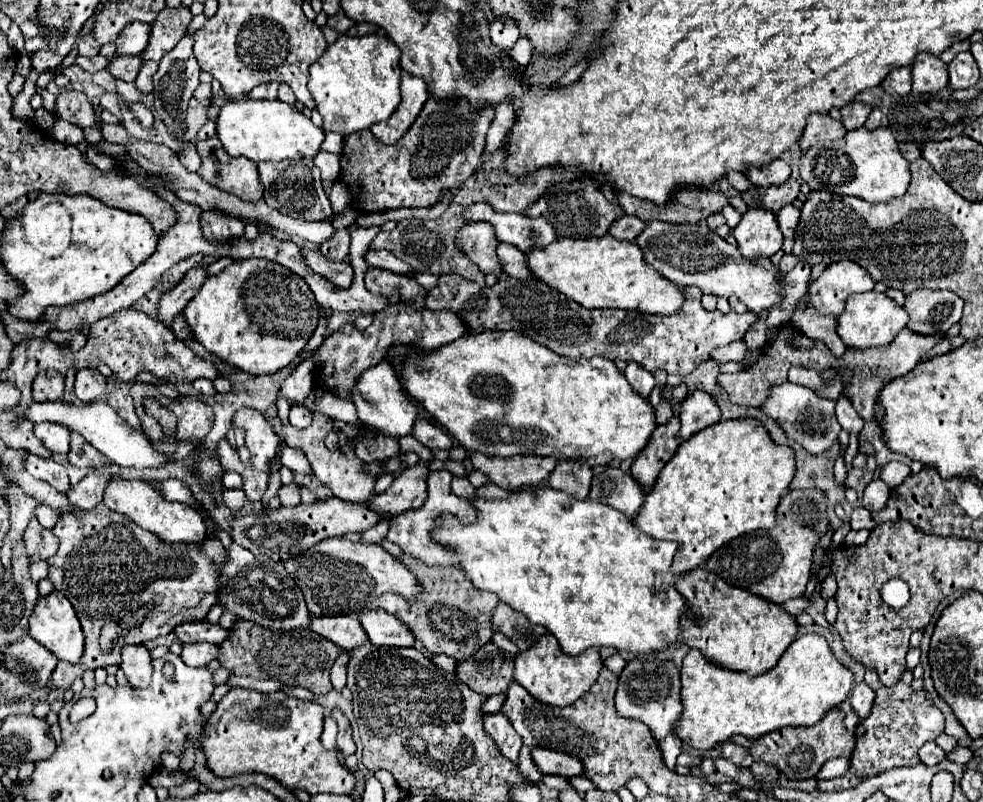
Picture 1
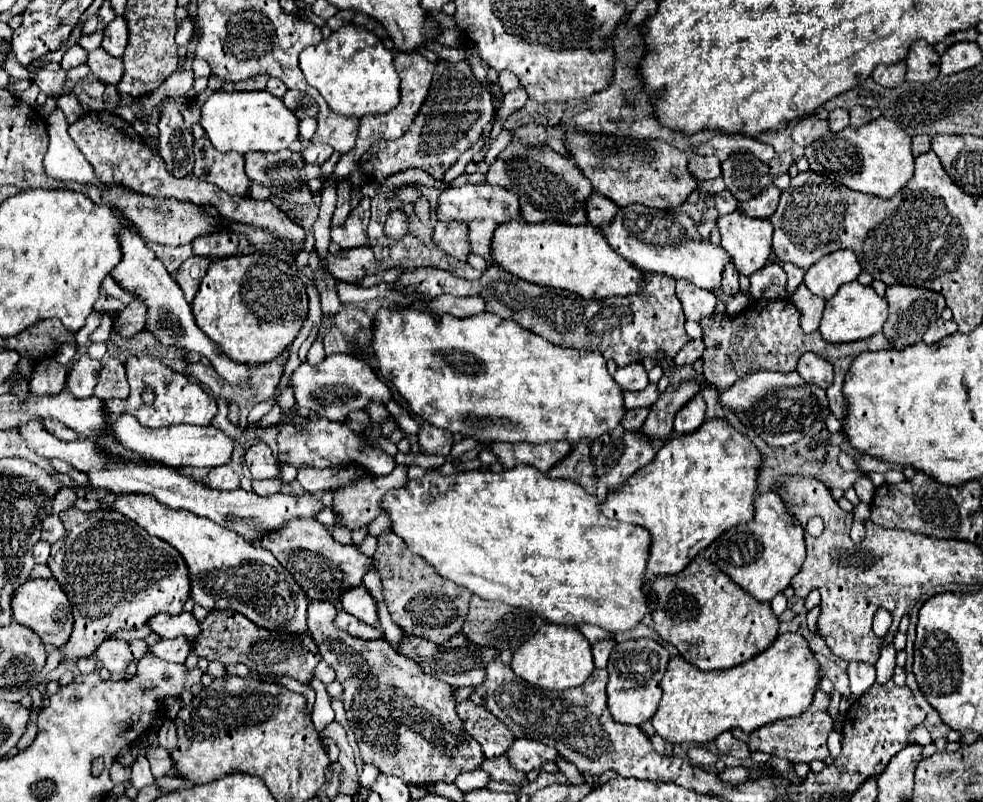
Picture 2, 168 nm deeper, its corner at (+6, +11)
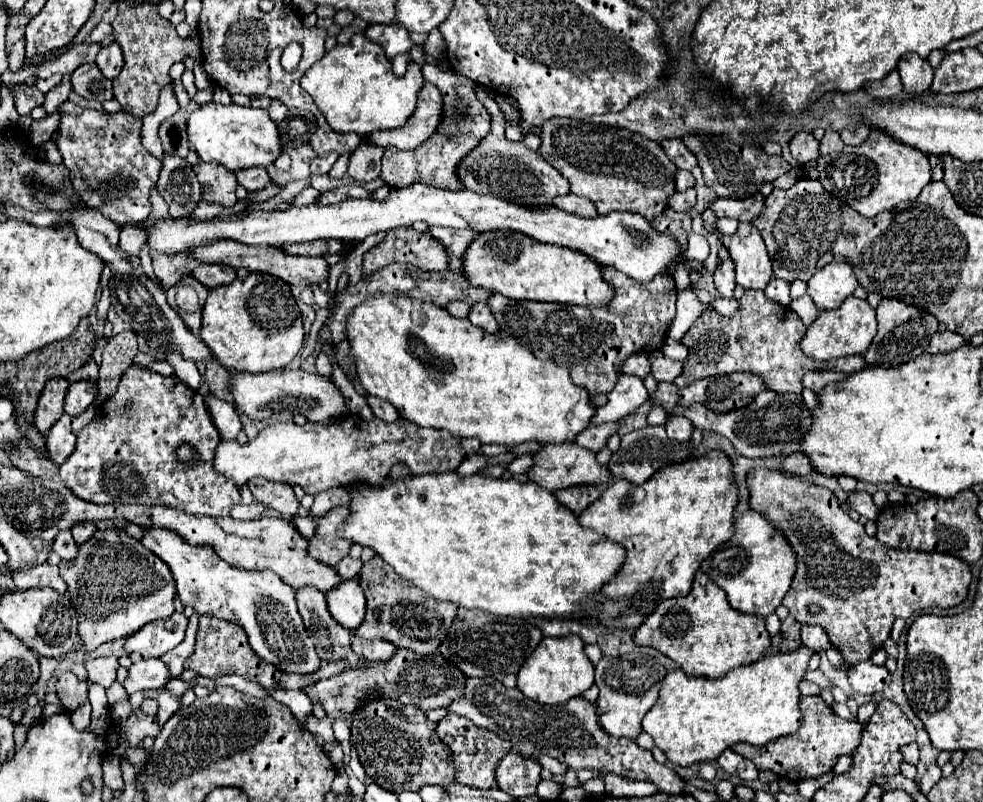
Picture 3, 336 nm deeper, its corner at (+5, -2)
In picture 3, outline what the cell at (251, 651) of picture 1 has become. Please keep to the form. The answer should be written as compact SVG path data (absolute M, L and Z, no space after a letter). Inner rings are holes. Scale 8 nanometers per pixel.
M201 615L195 651L185 661L185 669L191 669L191 671L195 671L195 673L199 673L201 677L207 677L207 679L217 679L217 677L223 677L223 675L241 675L249 681L259 683L265 689L275 689L277 681L281 677L279 669L265 663L263 659L259 659L251 651L251 647L247 643L247 635L245 635L245 631L241 631L241 625L229 623L229 621L211 617L211 615Z

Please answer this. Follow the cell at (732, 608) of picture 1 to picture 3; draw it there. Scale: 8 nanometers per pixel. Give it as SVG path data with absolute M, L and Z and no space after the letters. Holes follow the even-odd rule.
M703 571L695 573L693 589L687 597L667 599L635 631L633 641L643 647L655 647L673 659L689 677L717 679L729 669L759 661L771 645L765 619L735 611L721 587Z

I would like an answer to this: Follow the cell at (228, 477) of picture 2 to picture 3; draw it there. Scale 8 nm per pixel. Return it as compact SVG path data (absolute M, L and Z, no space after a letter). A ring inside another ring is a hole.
M129 367L119 381L117 393L97 407L93 421L87 423L77 435L75 451L59 467L59 473L65 485L79 499L85 499L89 503L167 505L189 511L191 515L227 517L231 507L241 503L241 495L233 479L225 479L225 475L217 475L217 471L213 471L213 451L217 449L219 441L219 433L205 407L205 401L195 389L185 385L175 375L163 377L147 369ZM181 445L189 445L197 451L199 459L193 465L184 464L177 458L177 447Z

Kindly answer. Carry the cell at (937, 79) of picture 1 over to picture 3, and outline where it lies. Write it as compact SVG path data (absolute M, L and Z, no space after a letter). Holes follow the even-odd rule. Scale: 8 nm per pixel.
M907 53L899 59L897 71L901 75L901 83L905 93L921 95L931 87L933 69L927 59L921 59L917 53Z

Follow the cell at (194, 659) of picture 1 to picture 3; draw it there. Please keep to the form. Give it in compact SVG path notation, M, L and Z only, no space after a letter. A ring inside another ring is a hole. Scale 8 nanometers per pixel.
M141 659L127 669L127 679L123 683L125 693L131 697L141 689L159 689L167 683L169 669L161 659Z

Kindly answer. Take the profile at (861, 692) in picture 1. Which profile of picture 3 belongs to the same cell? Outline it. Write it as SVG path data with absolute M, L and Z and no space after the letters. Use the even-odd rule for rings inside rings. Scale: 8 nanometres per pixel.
M871 659L865 663L855 663L853 667L849 667L847 673L851 687L861 695L873 695L877 691L883 691L891 681L889 671L875 665Z

